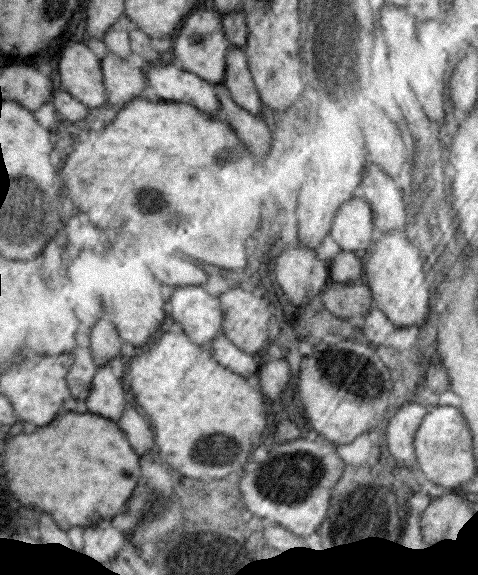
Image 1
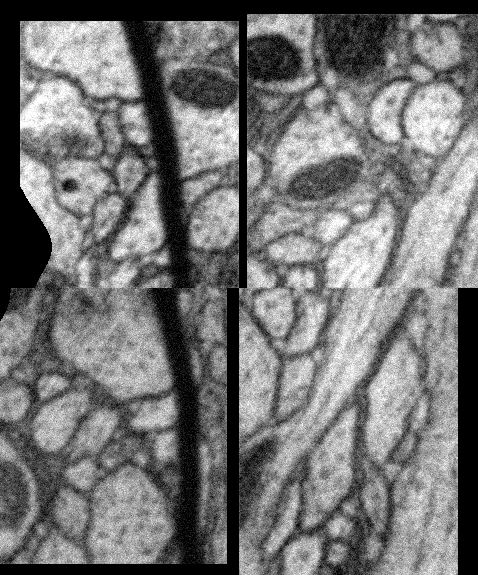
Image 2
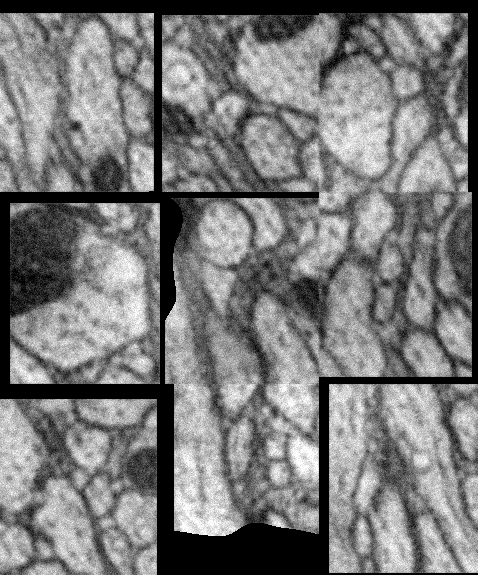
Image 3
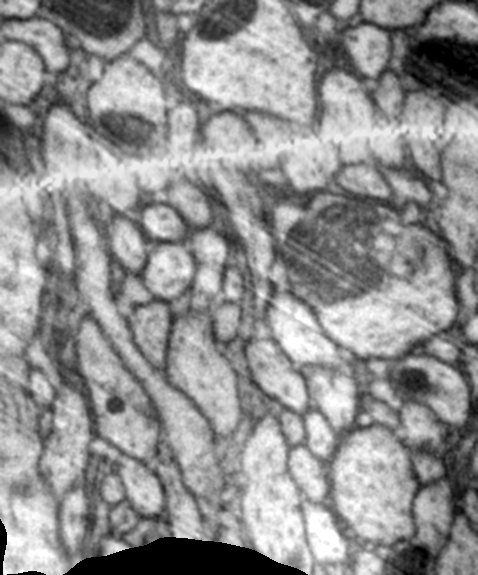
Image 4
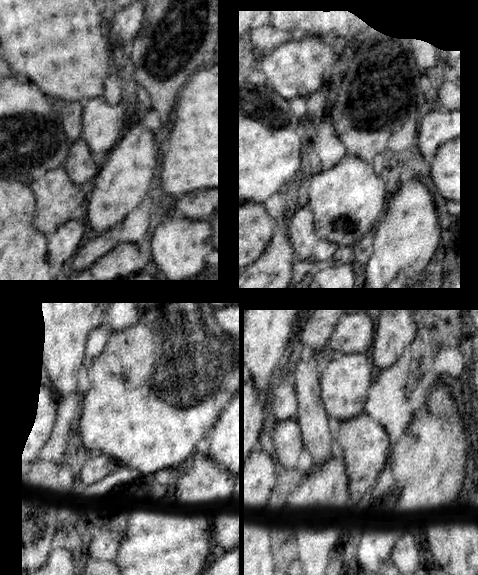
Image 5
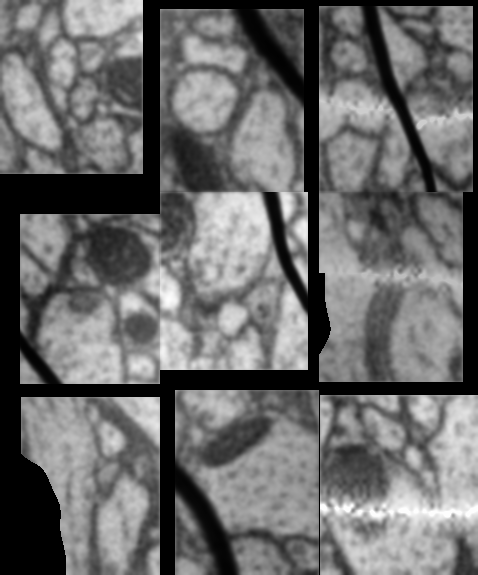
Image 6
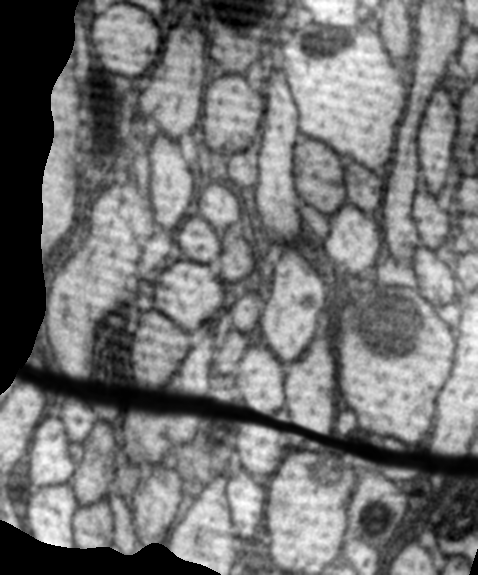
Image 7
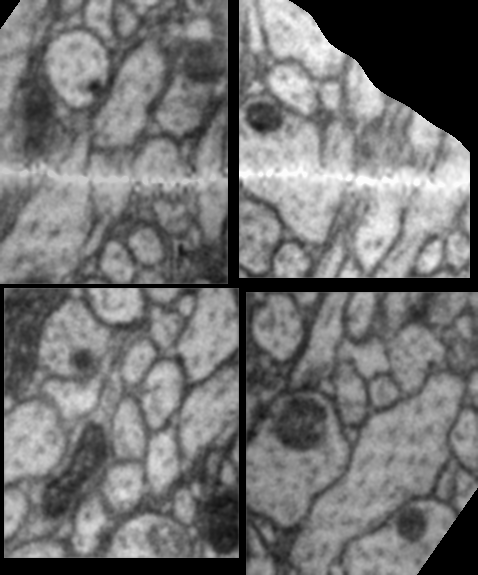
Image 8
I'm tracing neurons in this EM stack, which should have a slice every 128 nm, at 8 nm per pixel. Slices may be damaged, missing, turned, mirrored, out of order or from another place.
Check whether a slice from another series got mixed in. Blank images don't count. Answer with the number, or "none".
none

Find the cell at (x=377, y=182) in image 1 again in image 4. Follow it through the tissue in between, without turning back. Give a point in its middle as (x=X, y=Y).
(x=129, y=243)

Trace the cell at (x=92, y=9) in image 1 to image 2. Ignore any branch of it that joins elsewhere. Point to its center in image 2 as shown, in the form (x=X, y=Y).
(x=68, y=508)

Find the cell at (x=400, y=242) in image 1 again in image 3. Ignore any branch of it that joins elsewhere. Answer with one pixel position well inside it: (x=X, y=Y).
(x=294, y=374)

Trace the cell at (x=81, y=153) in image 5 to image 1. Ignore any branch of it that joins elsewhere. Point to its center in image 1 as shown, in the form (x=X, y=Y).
(x=106, y=342)

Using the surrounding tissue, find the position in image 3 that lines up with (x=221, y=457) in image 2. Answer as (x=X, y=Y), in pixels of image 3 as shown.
(x=60, y=34)

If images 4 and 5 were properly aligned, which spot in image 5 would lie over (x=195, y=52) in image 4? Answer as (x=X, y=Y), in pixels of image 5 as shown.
(x=279, y=144)

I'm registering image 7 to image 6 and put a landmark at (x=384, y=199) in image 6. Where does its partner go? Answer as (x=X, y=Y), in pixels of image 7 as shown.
(x=122, y=152)

